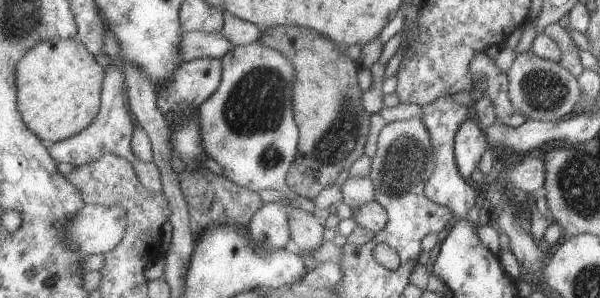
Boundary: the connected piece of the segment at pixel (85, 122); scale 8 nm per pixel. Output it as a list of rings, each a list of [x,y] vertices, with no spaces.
[[[79,38],[40,43],[18,64],[19,106],[28,126],[42,140],[56,143],[78,136],[95,123],[104,100],[107,69]]]

